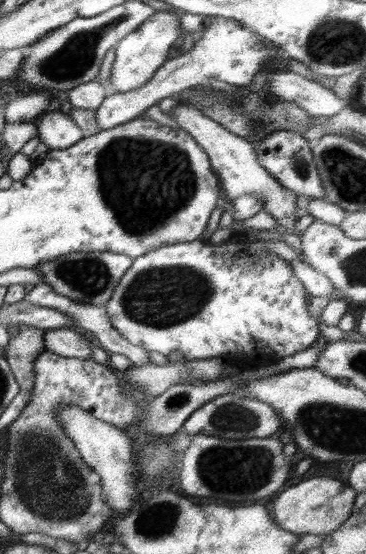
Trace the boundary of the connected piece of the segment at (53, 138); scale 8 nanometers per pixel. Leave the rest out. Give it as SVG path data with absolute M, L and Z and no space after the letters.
M55 111L43 114L37 136L50 149L65 149L79 142L84 134L69 114Z

